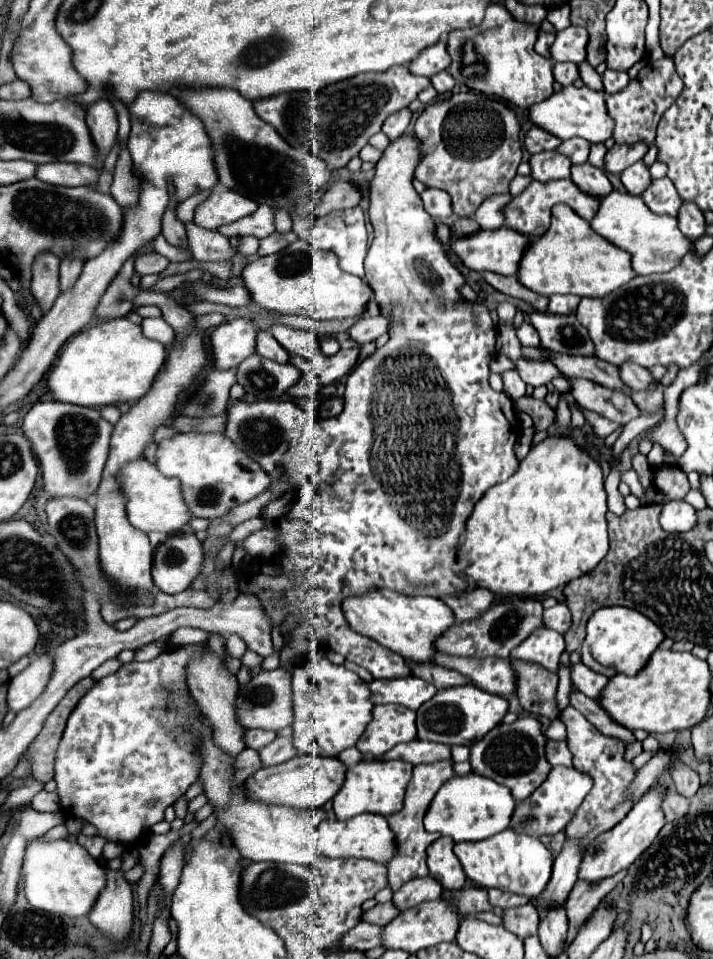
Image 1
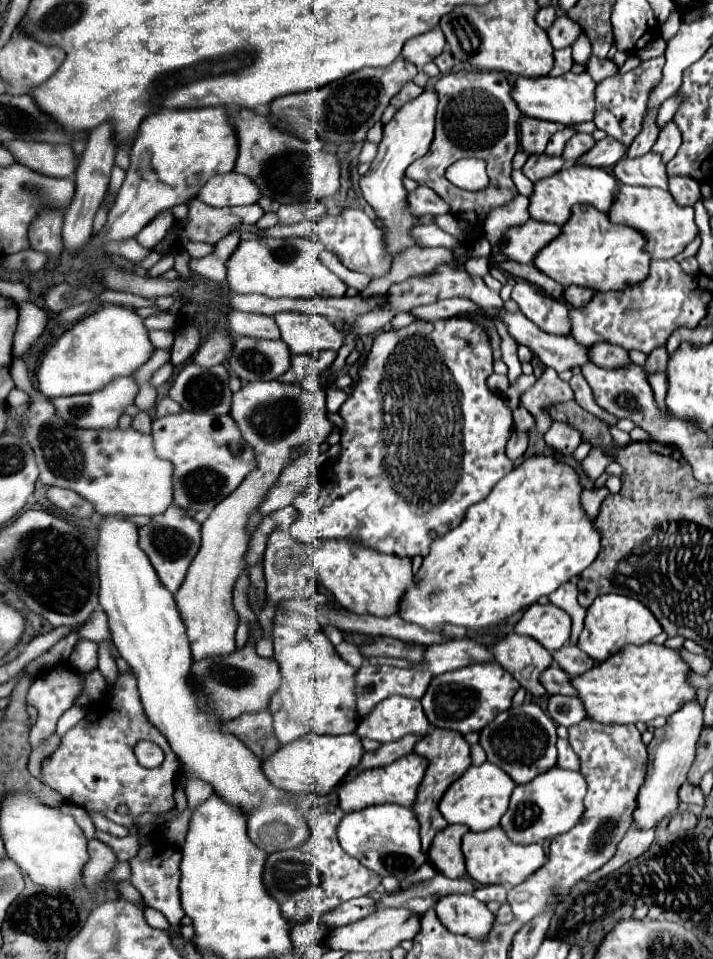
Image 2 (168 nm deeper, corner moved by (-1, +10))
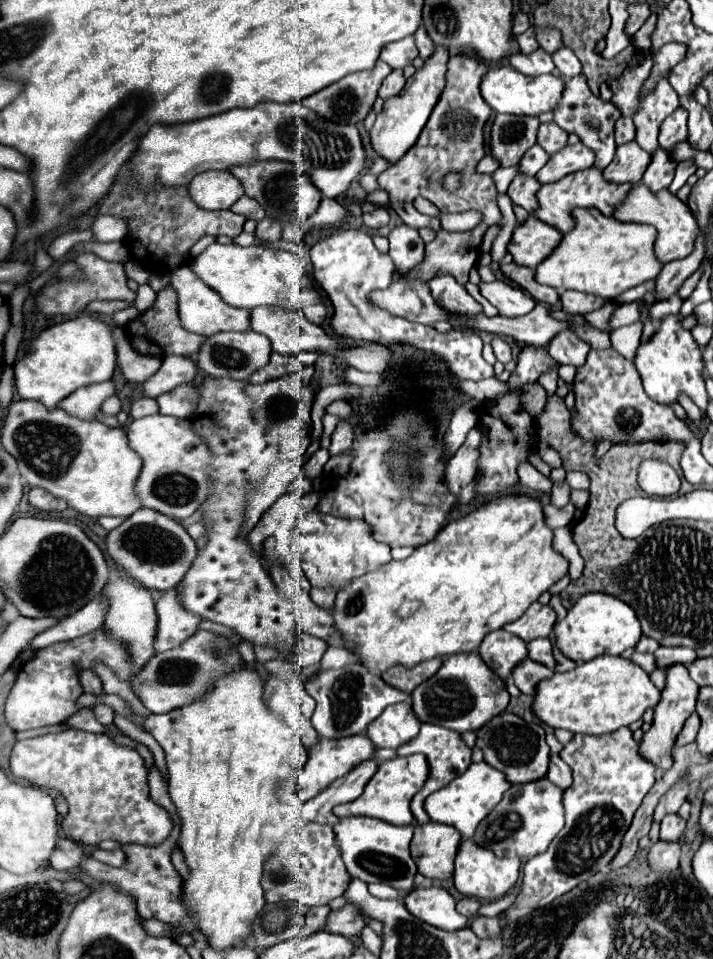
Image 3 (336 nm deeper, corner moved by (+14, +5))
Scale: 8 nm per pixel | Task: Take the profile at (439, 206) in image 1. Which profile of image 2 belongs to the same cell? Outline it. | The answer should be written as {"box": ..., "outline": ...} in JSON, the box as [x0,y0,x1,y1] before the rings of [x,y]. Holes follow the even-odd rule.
{"box":[408,185,448,217],"outline":[[[418,185],[408,195],[408,211],[416,217],[440,215],[440,213],[448,213],[448,205],[432,189]]]}

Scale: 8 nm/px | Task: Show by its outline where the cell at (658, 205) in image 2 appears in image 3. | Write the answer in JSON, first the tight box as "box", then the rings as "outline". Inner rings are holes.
{"box":[613,184,697,262],"outline":[[[637,184],[625,200],[615,208],[613,218],[619,222],[635,222],[635,224],[649,224],[655,226],[657,238],[655,238],[655,256],[661,262],[671,262],[677,258],[689,256],[689,250],[693,250],[693,240],[697,236],[697,220],[693,220],[693,214],[687,204],[683,204],[677,196],[673,196],[669,190],[665,192],[649,192],[645,184]]]}

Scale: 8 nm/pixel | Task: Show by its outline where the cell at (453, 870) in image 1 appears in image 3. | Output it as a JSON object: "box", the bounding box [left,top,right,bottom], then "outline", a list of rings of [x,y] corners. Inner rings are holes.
{"box":[411,824,461,880],"outline":[[[423,824],[415,828],[411,840],[411,858],[417,870],[431,880],[449,880],[453,876],[453,858],[461,834],[445,824]]]}

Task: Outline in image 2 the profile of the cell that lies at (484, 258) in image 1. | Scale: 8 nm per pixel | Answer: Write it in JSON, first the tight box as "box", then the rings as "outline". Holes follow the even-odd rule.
{"box":[502,219,562,263],"outline":[[[530,219],[524,225],[508,229],[508,233],[504,235],[502,253],[506,253],[518,263],[534,263],[536,253],[546,247],[552,239],[556,239],[560,231],[562,229],[558,225]]]}

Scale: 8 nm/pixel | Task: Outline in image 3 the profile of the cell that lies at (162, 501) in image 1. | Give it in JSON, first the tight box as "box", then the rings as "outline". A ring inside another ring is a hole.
{"box":[1,400,143,518],"outline":[[[15,400],[3,420],[1,444],[19,462],[19,472],[29,486],[63,498],[83,516],[129,518],[143,506],[135,492],[143,460],[129,448],[123,428],[77,420],[59,408],[47,410],[37,400]]]}

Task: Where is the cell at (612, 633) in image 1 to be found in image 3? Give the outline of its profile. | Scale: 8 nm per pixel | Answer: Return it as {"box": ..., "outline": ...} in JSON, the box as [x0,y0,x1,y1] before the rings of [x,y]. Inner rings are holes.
{"box":[555,592,641,664],"outline":[[[593,592],[589,596],[581,596],[581,600],[577,600],[577,604],[573,604],[573,608],[567,612],[565,620],[561,620],[555,626],[555,636],[557,636],[559,650],[569,660],[583,664],[605,652],[617,656],[617,654],[625,652],[627,648],[633,648],[641,638],[641,626],[639,626],[639,620],[637,620],[633,608],[629,608],[625,602],[621,602],[613,596]]]}

